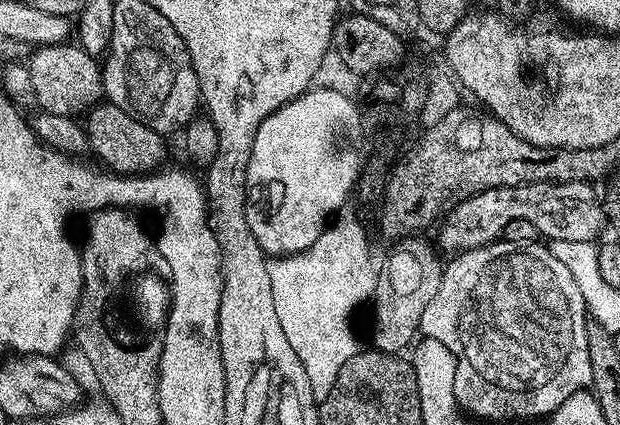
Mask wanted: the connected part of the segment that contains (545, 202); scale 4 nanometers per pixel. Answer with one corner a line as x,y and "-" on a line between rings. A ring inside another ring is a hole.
567,182
566,184
520,184
519,186
507,186
506,188
492,188
483,190
450,210
448,216
440,221
442,253
456,254
458,252
470,252
473,248
482,248
488,244
496,244
504,237
505,227
511,222
522,220
531,222
535,230
546,241
562,240
563,242
587,242
596,241
597,235
603,229
603,204
597,201
597,192
592,183

